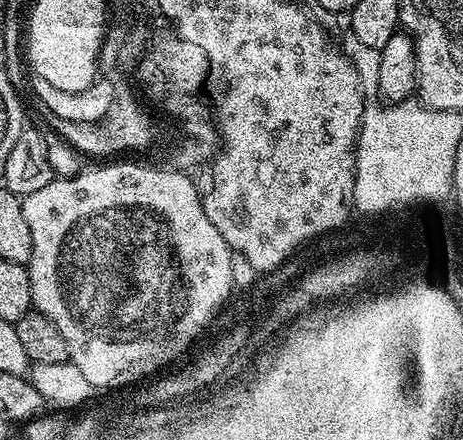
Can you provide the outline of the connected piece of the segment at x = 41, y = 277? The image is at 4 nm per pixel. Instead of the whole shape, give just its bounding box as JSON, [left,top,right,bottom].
[22,159,235,391]

